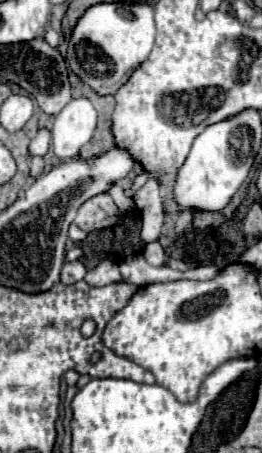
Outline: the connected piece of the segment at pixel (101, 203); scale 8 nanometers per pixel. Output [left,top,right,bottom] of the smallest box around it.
[74,192,120,232]

